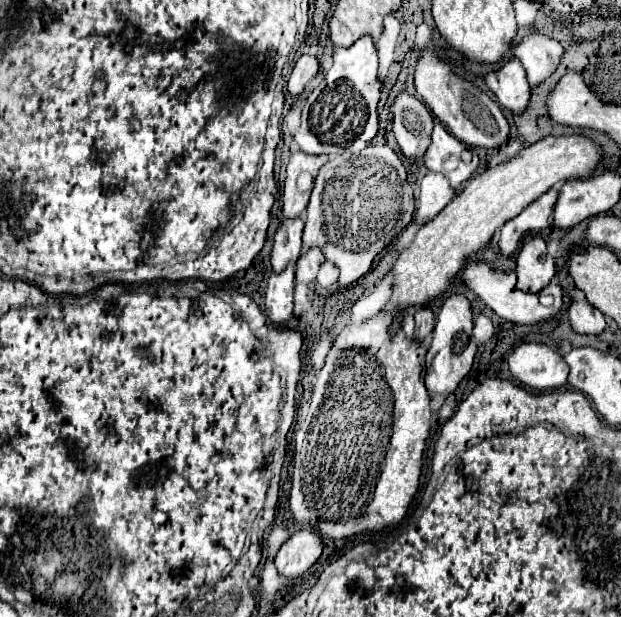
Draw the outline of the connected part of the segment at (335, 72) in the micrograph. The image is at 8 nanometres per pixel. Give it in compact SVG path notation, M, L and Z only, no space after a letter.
M362 36L350 48L334 48L334 64L324 76L322 92L302 110L302 124L294 140L308 154L330 154L334 146L346 146L348 140L362 138L370 142L378 132L378 54L370 36Z

